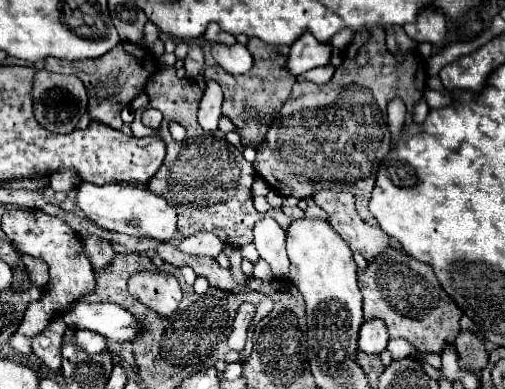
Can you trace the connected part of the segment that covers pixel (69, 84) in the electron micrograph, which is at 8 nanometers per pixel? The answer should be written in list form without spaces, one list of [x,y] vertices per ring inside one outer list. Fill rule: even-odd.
[[[38,70],[32,84],[32,98],[34,98],[34,118],[42,128],[52,130],[56,134],[72,132],[82,114],[86,112],[86,88],[78,76],[50,74],[46,70]]]

